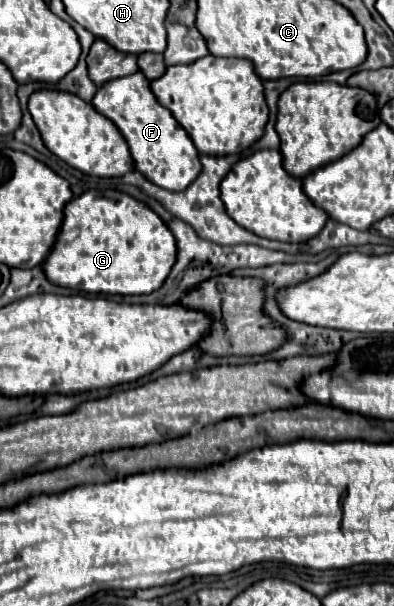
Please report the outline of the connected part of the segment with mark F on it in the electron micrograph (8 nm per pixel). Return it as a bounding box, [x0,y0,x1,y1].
[92,72,202,192]

